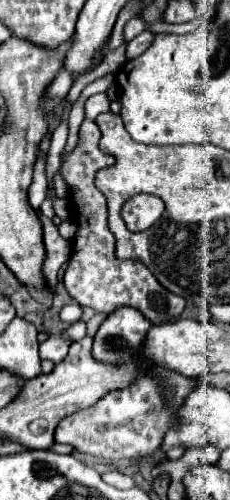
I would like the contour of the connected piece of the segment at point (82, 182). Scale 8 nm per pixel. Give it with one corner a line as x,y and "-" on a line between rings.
84,118
80,132
80,140
74,152
64,160
62,164
62,176
72,188
72,208
70,208
70,220
78,224
76,238
72,242
72,256
64,274
64,286
70,292
72,298
78,300
80,306
90,306
96,312
110,314
114,310
129,306
140,310
152,324
176,320
186,302
184,298
168,292
164,286
158,284
158,280
148,272
148,268
138,260
118,260
114,256
116,238
112,236
108,228
108,210
106,210
106,198
104,194
94,186
94,174
104,166
111,166
114,162
112,156
106,156
98,148
100,130
98,126

